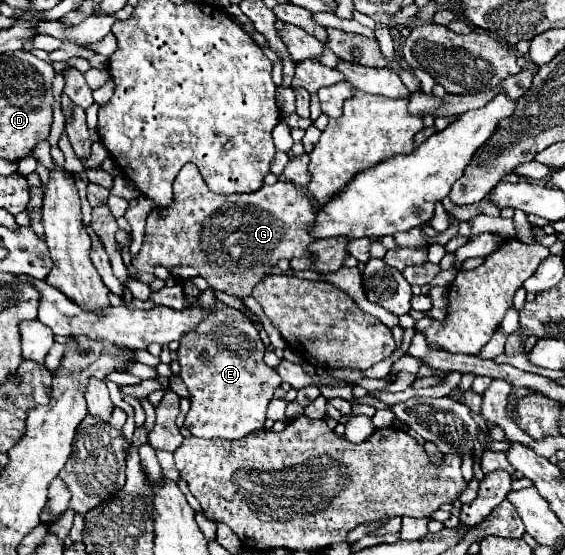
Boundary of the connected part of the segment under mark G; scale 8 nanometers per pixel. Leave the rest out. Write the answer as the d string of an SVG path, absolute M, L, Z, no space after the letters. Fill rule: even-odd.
M186 163L174 181L174 203L166 209L156 207L146 219L146 235L140 253L132 259L136 271L152 273L154 267L194 267L214 287L238 299L244 299L266 277L264 271L278 263L282 257L304 257L308 245L314 241L308 233L314 221L314 207L302 187L290 181L278 181L276 185L264 185L254 193L244 195L214 195L194 163Z

